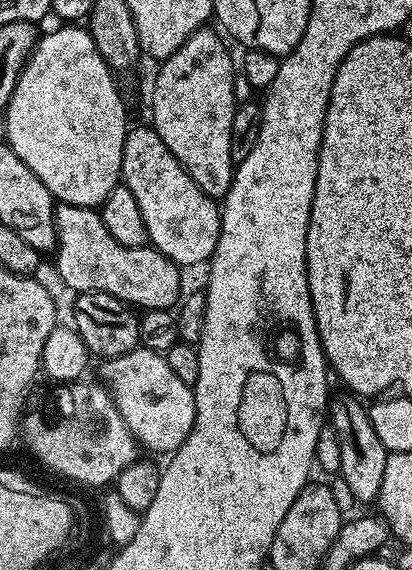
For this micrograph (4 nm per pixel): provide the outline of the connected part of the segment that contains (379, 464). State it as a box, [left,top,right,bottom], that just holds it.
[328,397,389,503]

